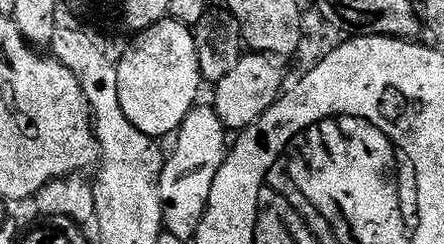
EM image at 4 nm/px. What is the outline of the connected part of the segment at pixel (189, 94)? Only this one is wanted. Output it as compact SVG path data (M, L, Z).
M166 19L155 23L149 29L142 29L129 45L129 50L116 62L119 75L119 103L123 103L123 111L139 131L143 131L150 139L158 139L167 134L174 134L182 125L183 119L198 102L199 89L203 86L201 68L198 63L198 51L190 26L181 21Z

